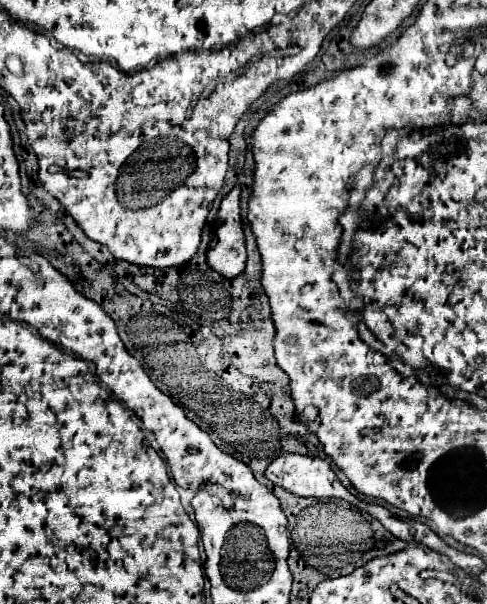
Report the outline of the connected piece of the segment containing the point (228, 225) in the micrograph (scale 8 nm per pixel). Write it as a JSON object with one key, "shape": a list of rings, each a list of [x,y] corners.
{"shape":[[[236,185],[220,203],[216,219],[214,249],[206,253],[206,263],[226,279],[234,279],[244,271],[246,245],[240,219],[240,185]]]}

